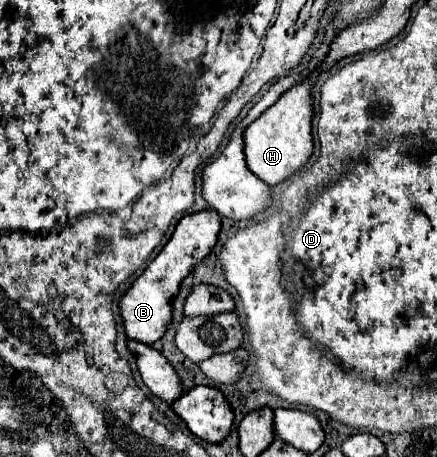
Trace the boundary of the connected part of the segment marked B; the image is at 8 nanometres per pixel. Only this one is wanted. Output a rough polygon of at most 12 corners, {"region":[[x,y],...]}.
{"region":[[215,210],[187,214],[119,300],[127,338],[153,344],[181,280],[211,252]]}

